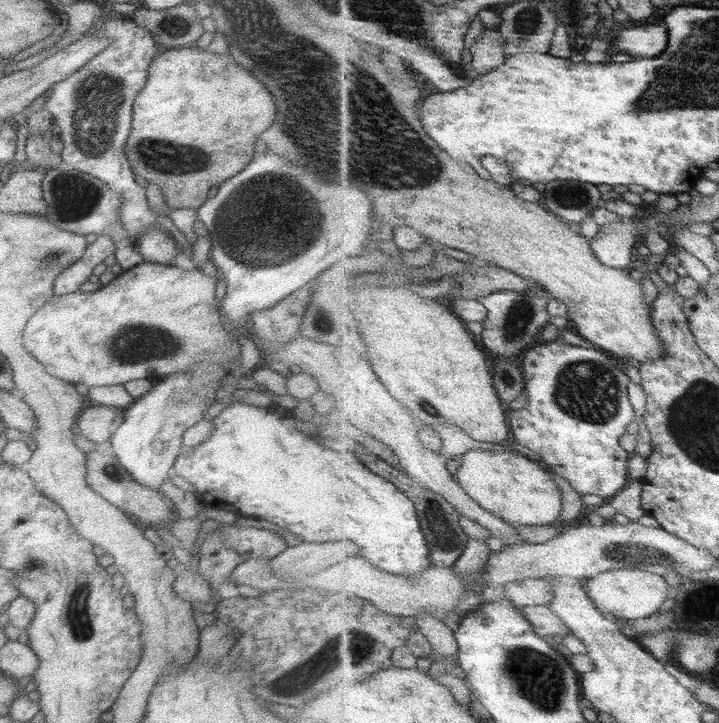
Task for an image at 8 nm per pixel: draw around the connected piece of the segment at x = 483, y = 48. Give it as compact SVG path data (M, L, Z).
M485 28L471 51L473 67L480 76L495 72L507 61L506 38L500 28Z

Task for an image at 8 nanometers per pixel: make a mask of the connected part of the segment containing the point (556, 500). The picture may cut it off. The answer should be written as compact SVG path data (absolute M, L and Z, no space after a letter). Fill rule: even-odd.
M492 446L472 449L461 457L461 466L457 470L458 482L486 510L505 521L518 522L524 526L553 525L564 511L562 488L542 464L514 452L510 452L508 462L508 452L496 452Z

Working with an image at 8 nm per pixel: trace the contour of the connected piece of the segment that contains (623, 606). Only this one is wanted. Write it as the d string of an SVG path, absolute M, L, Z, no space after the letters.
M614 569L590 579L589 597L609 617L640 620L654 616L664 606L664 602L672 597L673 592L664 575L640 569Z

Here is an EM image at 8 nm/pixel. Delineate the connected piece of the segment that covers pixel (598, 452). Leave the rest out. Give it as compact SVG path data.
M561 338L555 341L538 343L536 348L528 349L524 360L521 362L522 368L525 371L527 378L527 394L529 395L529 404L523 410L516 410L512 413L510 418L510 425L512 425L513 442L508 449L512 449L513 445L519 444L527 447L542 456L543 460L548 460L550 468L556 470L559 476L566 478L580 494L597 494L601 497L616 496L624 487L631 483L629 462L631 461L632 452L623 448L622 441L624 436L628 435L628 426L638 421L636 410L630 402L630 376L622 372L614 363L612 358L605 356L600 352L600 348L594 346L593 348L585 348L582 346L574 346L566 343Z

